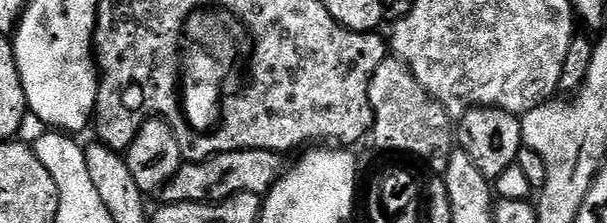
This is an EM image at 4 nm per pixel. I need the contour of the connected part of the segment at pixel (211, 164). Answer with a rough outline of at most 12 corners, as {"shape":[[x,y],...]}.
{"shape":[[267,149],[184,163],[162,205],[265,195],[288,168]]}

